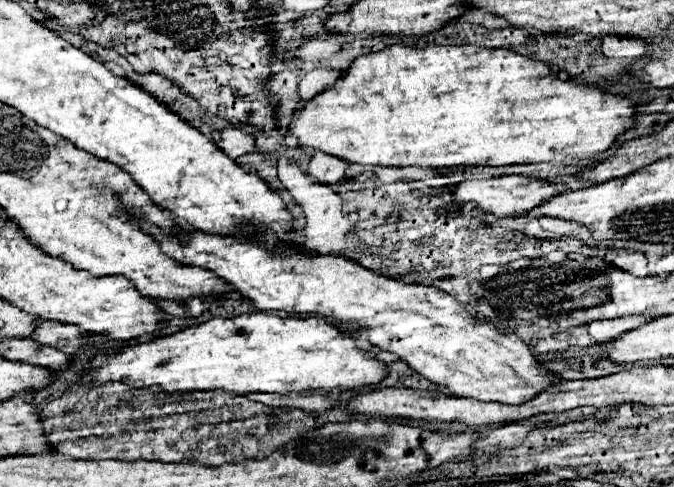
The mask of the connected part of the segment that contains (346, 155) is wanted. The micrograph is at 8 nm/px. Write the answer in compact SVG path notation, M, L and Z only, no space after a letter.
M392 45L378 53L360 55L354 59L354 63L338 77L338 81L324 89L322 93L314 95L310 101L304 103L302 109L298 109L288 125L288 133L298 139L298 145L304 149L316 149L328 155L334 155L338 159L360 163L360 165L392 165L392 167L458 167L458 165L512 165L512 163L560 163L560 161L572 161L582 157L594 157L602 151L606 151L614 139L630 129L634 125L634 103L626 97L616 97L602 93L600 89L560 81L550 73L550 67L542 61L528 59L524 55L518 55L510 49L486 49L476 45L462 45L462 47L440 47L430 45L424 49L412 49L406 45Z

